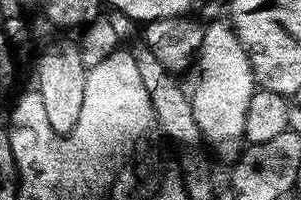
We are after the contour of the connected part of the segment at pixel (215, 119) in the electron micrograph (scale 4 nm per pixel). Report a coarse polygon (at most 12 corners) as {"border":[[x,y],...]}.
{"border":[[228,21],[205,26],[191,97],[219,157],[243,146],[255,79]]}

